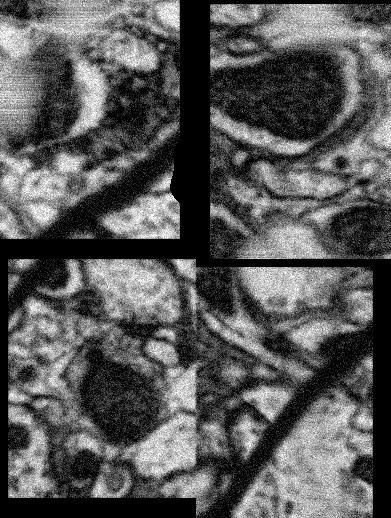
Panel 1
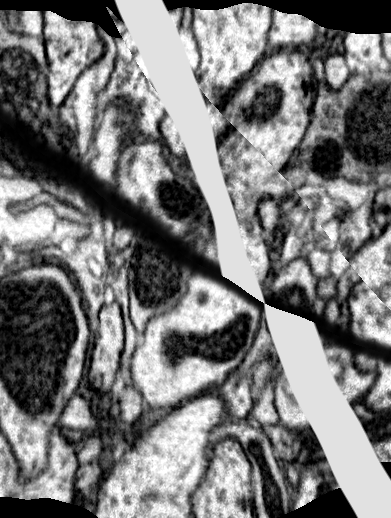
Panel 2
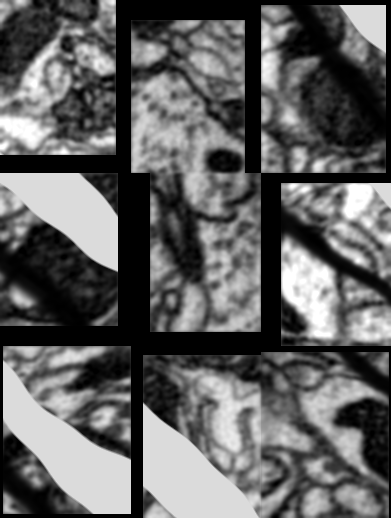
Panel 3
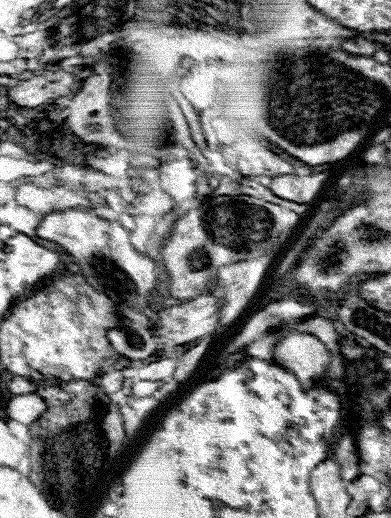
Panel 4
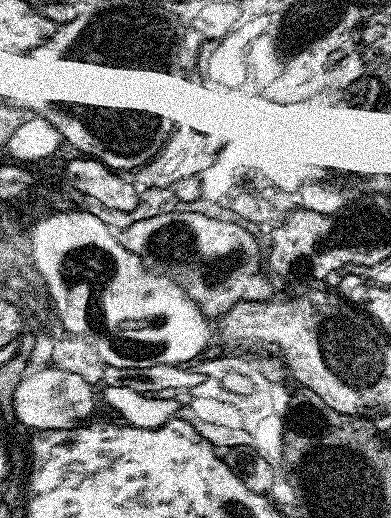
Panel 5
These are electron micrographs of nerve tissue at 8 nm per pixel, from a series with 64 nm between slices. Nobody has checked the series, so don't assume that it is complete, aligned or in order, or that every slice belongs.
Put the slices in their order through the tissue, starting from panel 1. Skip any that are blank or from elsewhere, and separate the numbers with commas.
1, 4, 2, 3, 5

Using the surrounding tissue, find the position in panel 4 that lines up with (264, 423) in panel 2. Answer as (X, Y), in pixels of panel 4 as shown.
(332, 326)

